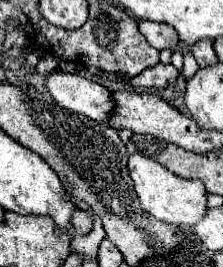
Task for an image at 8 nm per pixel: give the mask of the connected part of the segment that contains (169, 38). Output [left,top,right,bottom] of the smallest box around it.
[139,21,179,51]

